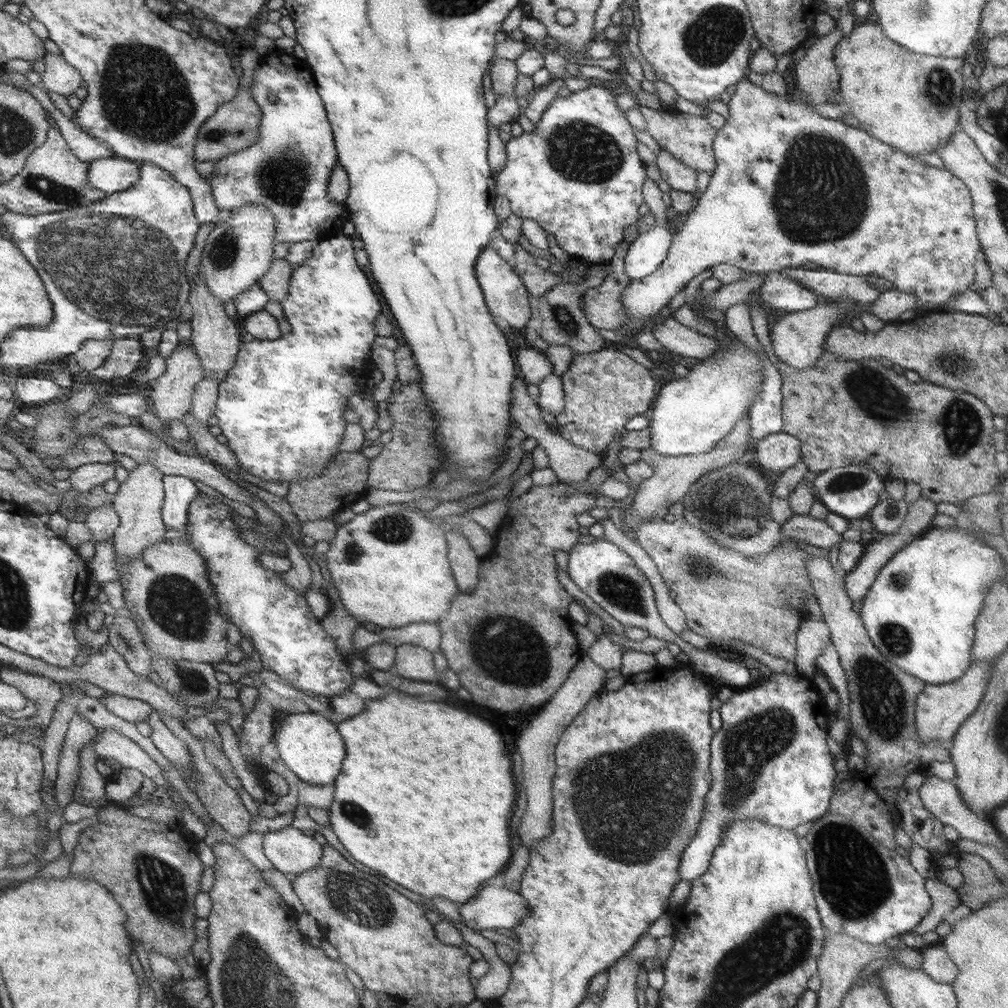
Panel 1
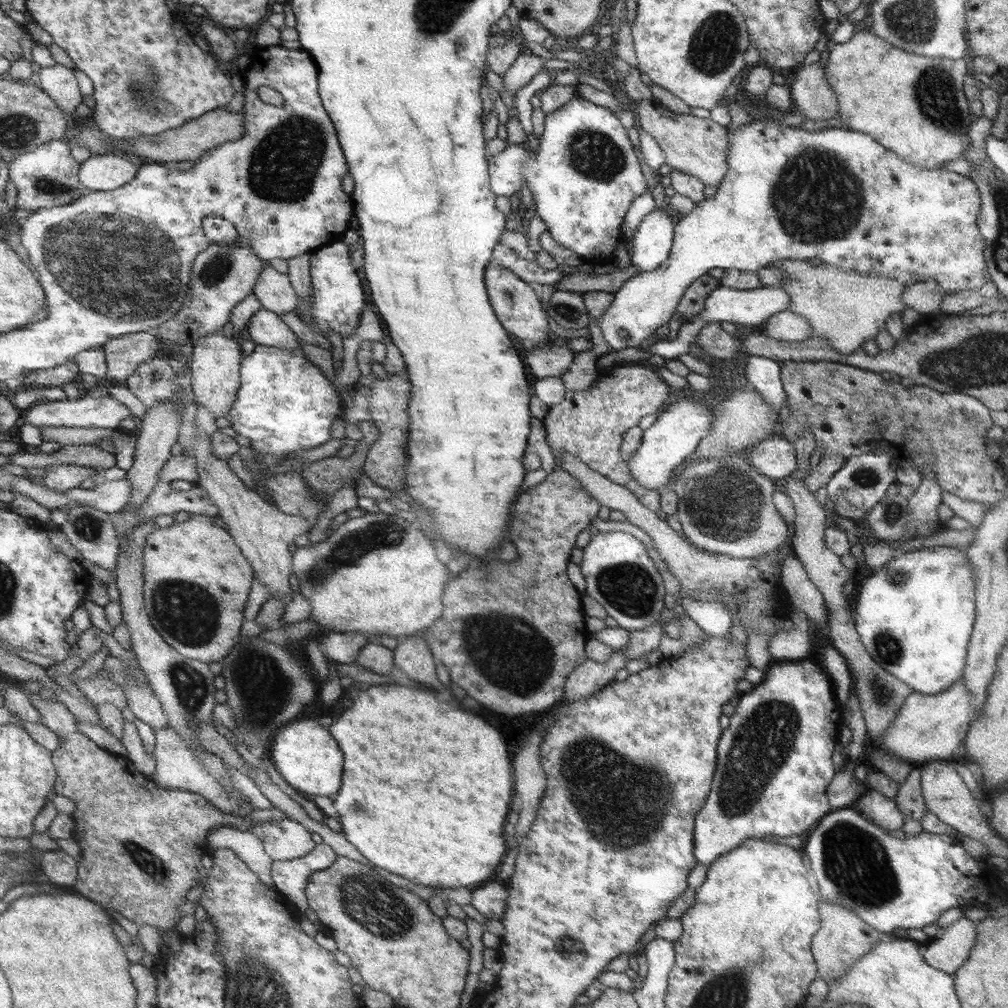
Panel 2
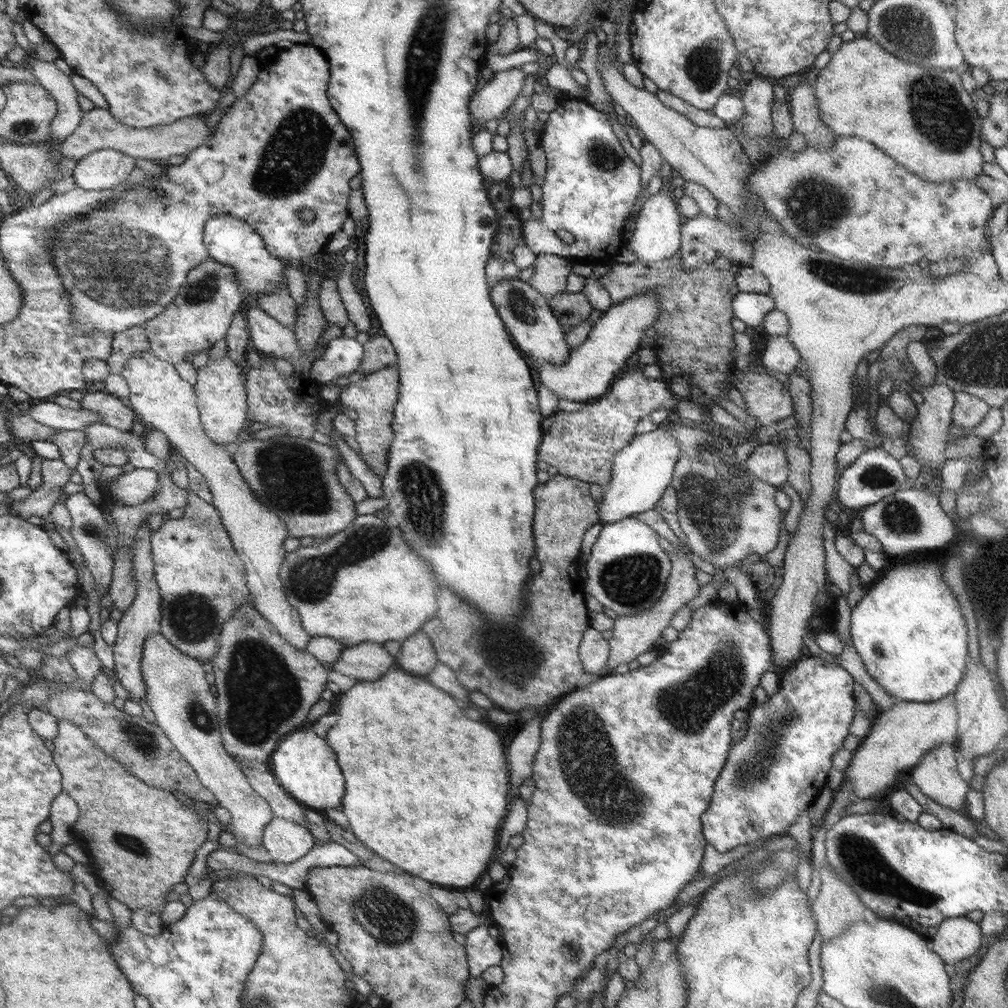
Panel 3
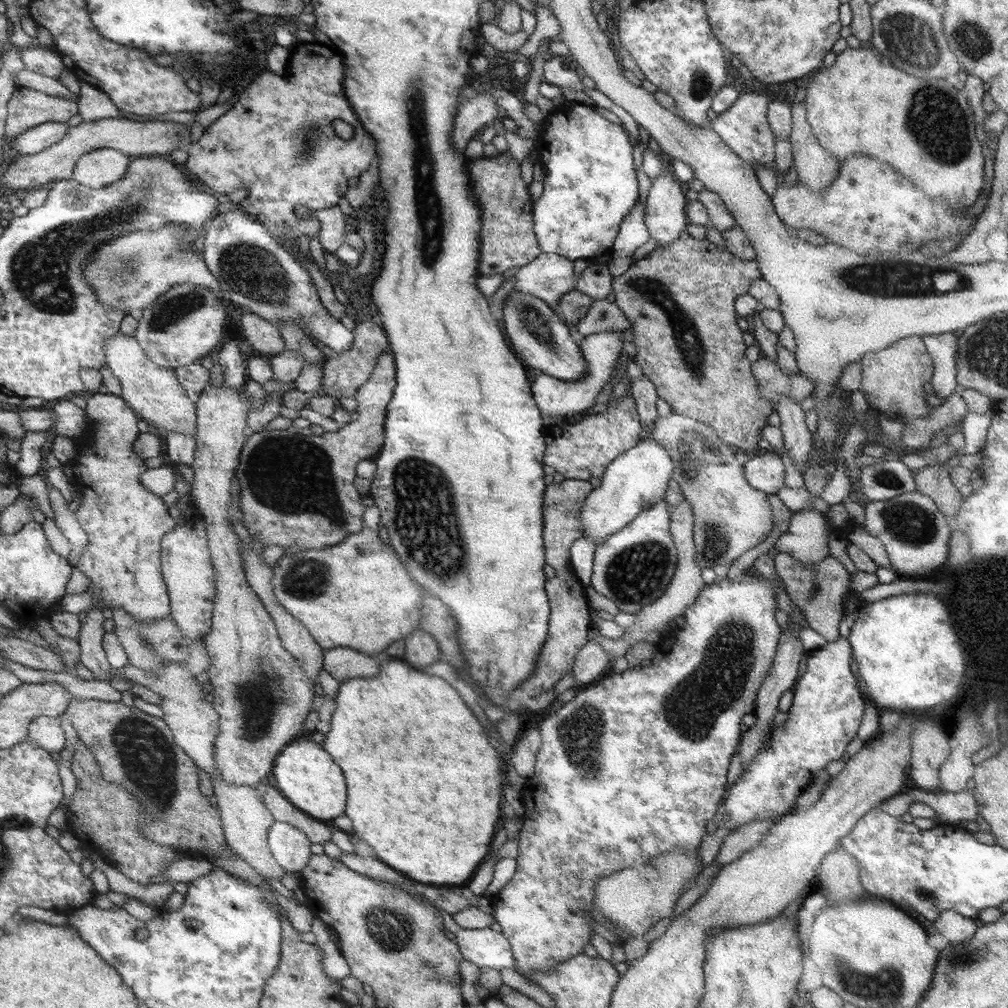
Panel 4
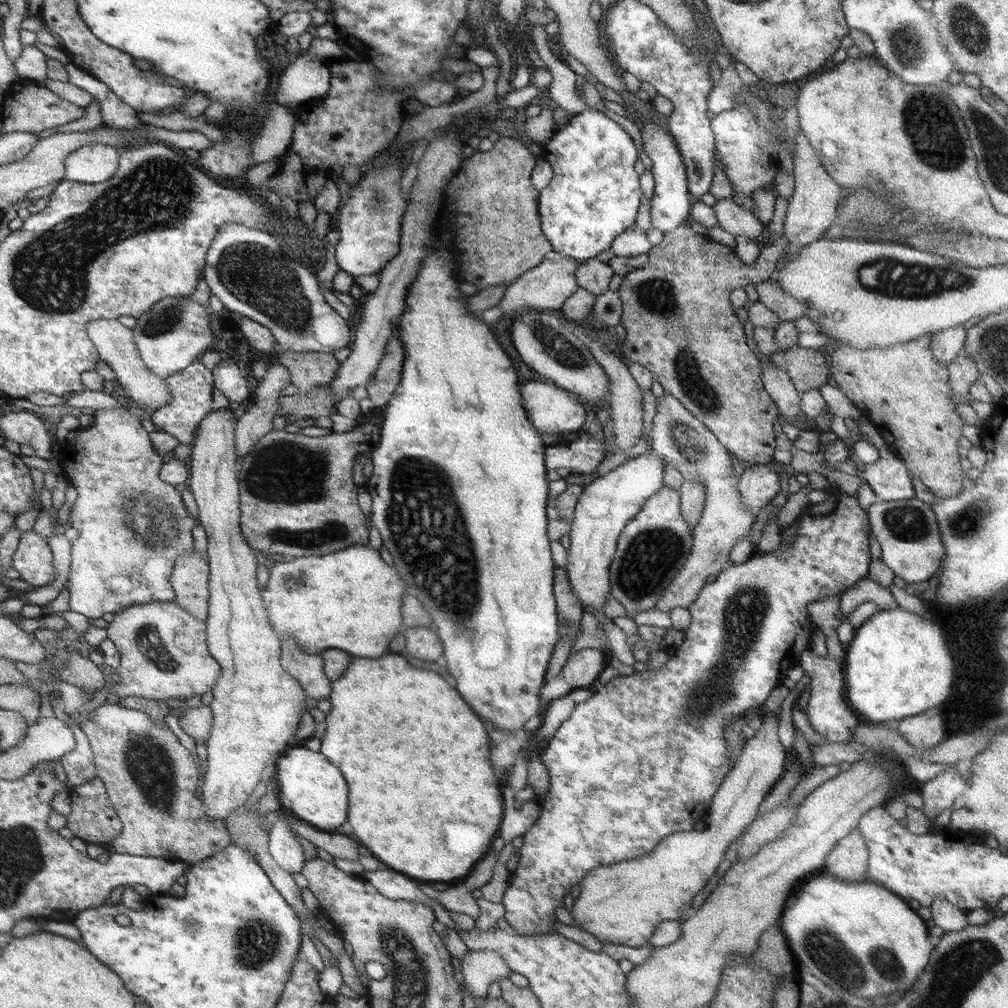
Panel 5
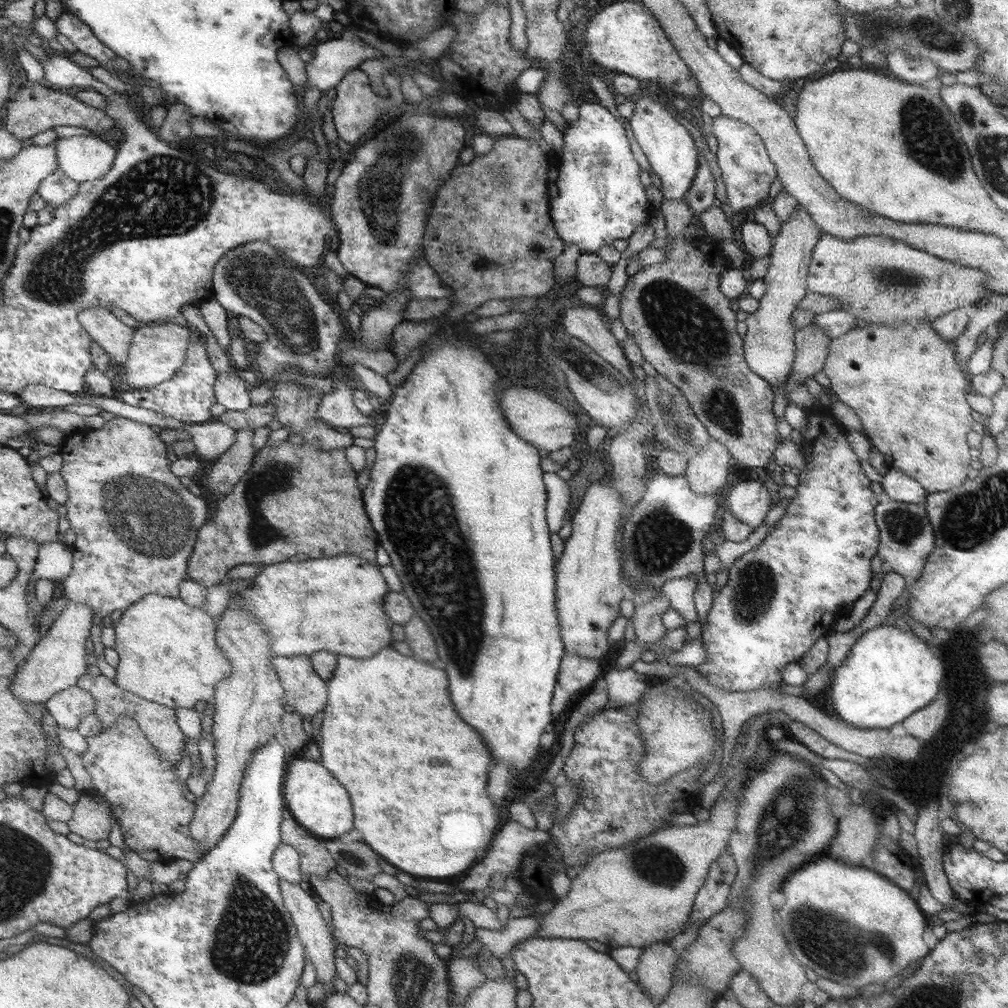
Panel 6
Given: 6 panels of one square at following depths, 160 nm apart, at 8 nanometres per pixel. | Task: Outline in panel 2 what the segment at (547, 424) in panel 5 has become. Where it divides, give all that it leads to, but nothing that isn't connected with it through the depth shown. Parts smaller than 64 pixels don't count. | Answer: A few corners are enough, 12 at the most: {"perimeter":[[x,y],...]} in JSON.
{"perimeter":[[751,117],[713,198],[597,319],[607,354],[714,268],[983,284],[978,187]]}

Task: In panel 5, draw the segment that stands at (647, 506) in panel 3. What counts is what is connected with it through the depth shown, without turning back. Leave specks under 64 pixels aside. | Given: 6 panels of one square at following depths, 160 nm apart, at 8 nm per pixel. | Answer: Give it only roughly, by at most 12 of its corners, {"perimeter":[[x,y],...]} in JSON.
{"perimeter":[[651,449],[584,486],[565,571],[595,620],[619,533],[662,489]]}

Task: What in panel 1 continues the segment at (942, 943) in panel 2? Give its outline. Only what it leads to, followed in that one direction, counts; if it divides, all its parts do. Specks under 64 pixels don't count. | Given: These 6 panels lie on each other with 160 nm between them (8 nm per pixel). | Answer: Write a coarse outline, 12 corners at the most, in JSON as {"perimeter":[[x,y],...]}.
{"perimeter":[[935,943],[922,947],[921,967],[933,982],[951,984],[958,970]]}

